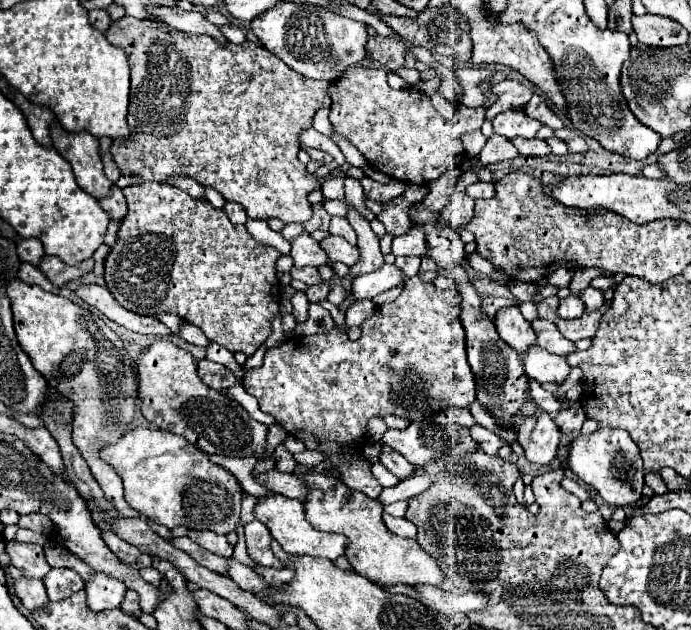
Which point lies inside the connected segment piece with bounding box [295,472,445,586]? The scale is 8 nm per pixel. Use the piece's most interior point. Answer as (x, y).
(376, 553)

